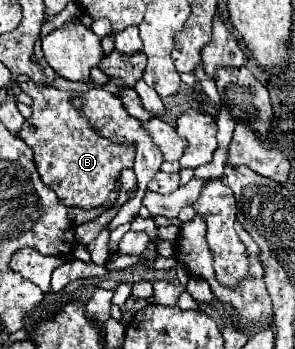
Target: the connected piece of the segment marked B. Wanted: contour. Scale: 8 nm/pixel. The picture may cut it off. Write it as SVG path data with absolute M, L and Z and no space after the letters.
M22 82L20 88L32 98L32 116L24 122L18 138L34 150L34 164L42 182L56 192L62 204L68 208L112 208L116 204L116 182L124 168L134 166L134 148L130 144L118 144L98 136L90 128L80 108L70 104L70 92L56 90L34 82Z

